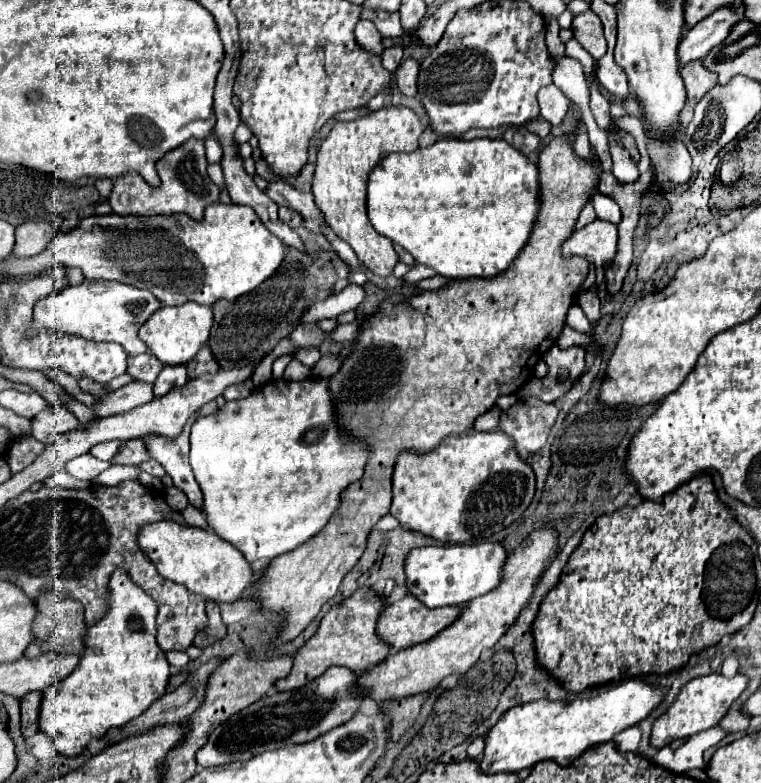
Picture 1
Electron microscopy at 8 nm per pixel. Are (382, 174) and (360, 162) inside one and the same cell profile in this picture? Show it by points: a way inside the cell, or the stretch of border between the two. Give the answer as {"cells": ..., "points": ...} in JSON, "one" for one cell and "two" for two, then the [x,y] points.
{"cells":"two","points":[[395,245],[389,238],[378,234],[368,218],[366,208],[368,176],[389,153],[401,151],[408,153],[417,150],[419,147]]}

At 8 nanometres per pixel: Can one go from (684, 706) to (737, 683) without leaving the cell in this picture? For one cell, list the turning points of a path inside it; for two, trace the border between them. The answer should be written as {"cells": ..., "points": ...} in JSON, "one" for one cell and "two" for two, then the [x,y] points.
{"cells":"one","points":[[693,706],[706,695]]}

